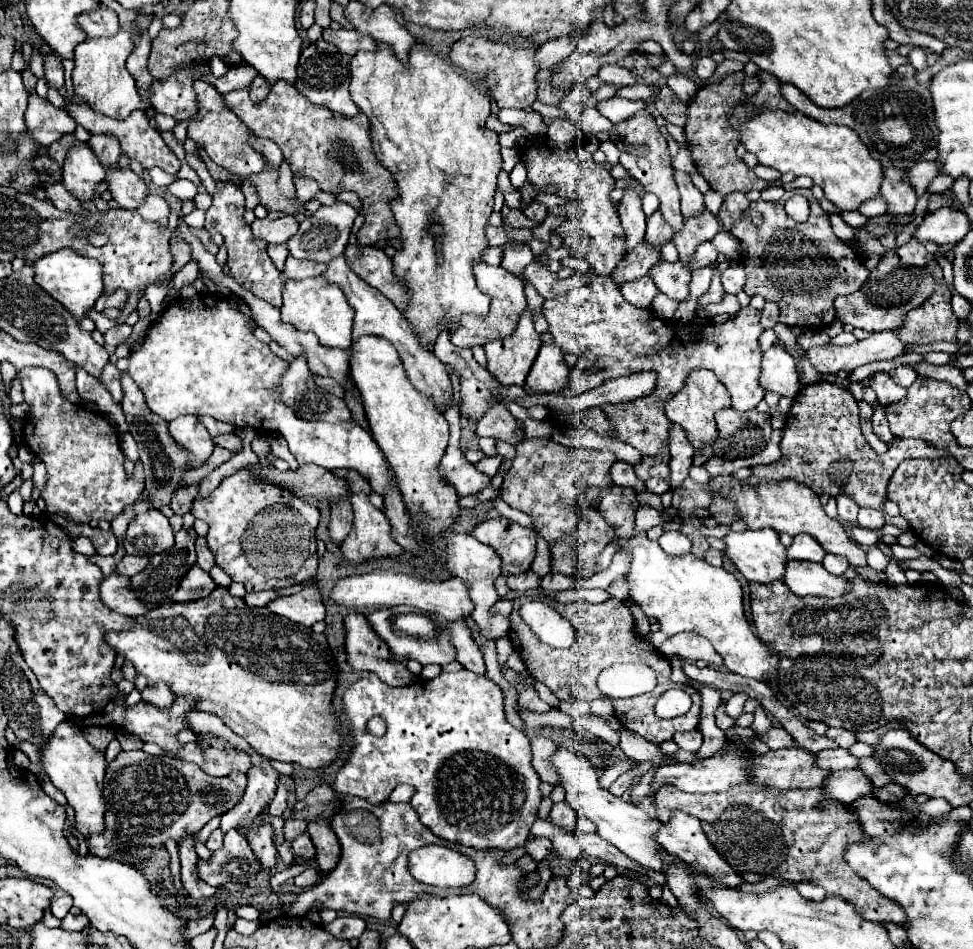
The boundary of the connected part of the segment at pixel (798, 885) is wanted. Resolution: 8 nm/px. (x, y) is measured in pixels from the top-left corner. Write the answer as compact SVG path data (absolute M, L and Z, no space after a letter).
M794 882L792 886L808 900L822 900L824 894L826 894L820 886L814 886L814 884L808 884L808 882Z

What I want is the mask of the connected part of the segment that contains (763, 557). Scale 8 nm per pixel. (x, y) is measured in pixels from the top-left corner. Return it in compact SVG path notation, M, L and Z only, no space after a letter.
M770 528L746 530L746 532L734 532L732 530L724 538L724 542L726 542L726 556L734 562L734 566L740 570L740 574L746 580L768 584L768 582L784 578L788 556L786 556L786 548L780 542L780 534L776 530L770 530Z

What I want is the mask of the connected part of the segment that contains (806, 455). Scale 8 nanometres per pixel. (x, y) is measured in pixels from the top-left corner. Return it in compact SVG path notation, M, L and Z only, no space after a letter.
M814 382L802 388L786 416L786 426L780 440L782 456L774 464L752 466L752 476L746 478L748 484L756 486L760 482L778 482L782 478L798 480L810 486L816 494L846 494L860 508L882 508L888 500L888 480L896 466L910 458L946 458L946 452L936 452L928 448L922 440L900 440L890 442L886 454L876 454L864 440L858 426L858 402L852 392L840 384Z

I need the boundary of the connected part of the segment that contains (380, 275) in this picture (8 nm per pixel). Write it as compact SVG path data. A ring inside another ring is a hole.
M348 244L344 256L352 270L370 286L378 288L386 298L390 298L396 308L406 312L408 294L400 286L400 282L392 274L392 260L384 254L382 248L376 246L360 246Z

